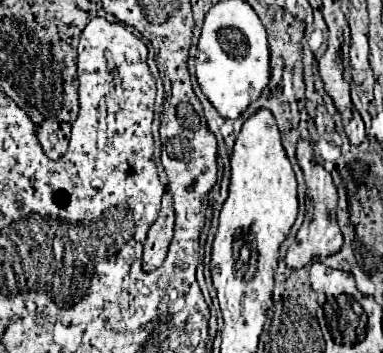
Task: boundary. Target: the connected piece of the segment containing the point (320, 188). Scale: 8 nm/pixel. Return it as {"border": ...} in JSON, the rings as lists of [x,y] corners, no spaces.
{"border":[[[299,140],[297,142],[297,162],[303,170],[305,176],[305,184],[307,184],[307,198],[311,200],[311,210],[307,210],[305,214],[305,222],[301,226],[301,230],[295,236],[295,242],[289,246],[287,256],[285,256],[285,264],[289,268],[303,268],[307,264],[311,264],[311,260],[315,256],[331,256],[337,254],[343,246],[343,234],[339,230],[339,224],[335,220],[335,208],[337,208],[337,188],[333,184],[331,174],[315,160],[313,156],[313,148],[311,142],[307,140]]]}

